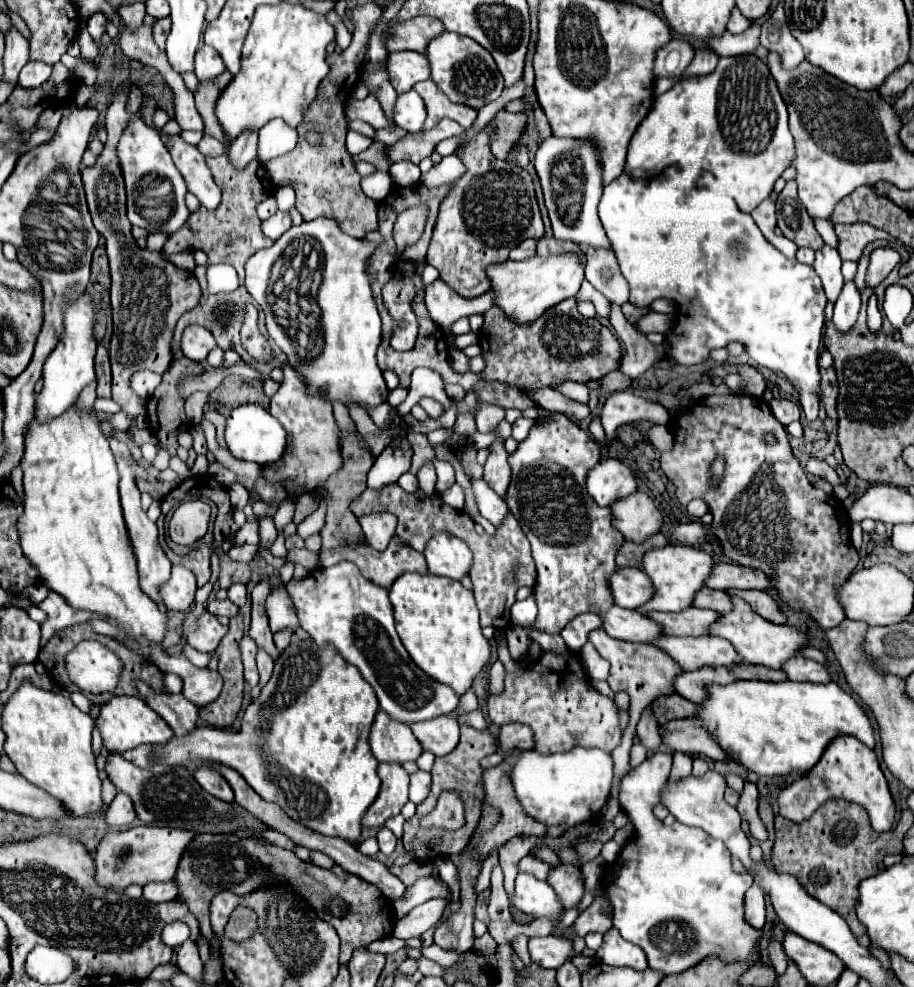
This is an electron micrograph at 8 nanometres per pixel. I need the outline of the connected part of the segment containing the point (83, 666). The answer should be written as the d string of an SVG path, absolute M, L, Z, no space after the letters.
M90 640L80 642L72 650L72 654L66 656L66 668L70 682L74 680L80 690L102 694L102 692L114 692L124 664L104 644Z

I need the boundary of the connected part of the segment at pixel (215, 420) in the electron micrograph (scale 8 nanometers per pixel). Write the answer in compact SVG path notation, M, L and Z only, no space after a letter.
M210 410L210 412L206 412L206 414L204 414L204 418L206 418L206 420L210 420L210 422L214 424L216 427L216 438L218 444L220 447L227 450L224 439L224 422L226 422L226 420L224 420L224 416L222 416L222 414L218 414L216 410Z

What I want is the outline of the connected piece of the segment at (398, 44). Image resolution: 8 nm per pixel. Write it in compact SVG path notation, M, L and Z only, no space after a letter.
M416 16L410 18L398 26L394 26L392 36L386 42L388 52L402 52L402 50L414 50L420 54L426 54L426 46L436 34L442 34L446 28L438 18L432 16Z

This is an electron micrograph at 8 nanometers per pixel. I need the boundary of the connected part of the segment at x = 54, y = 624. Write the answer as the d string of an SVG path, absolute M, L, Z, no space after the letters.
M50 592L46 600L38 604L38 608L46 614L46 620L41 624L41 650L48 638L54 636L54 632L78 622L98 618L98 614L86 614L86 610L70 610L70 606L66 606L66 600L54 592Z

